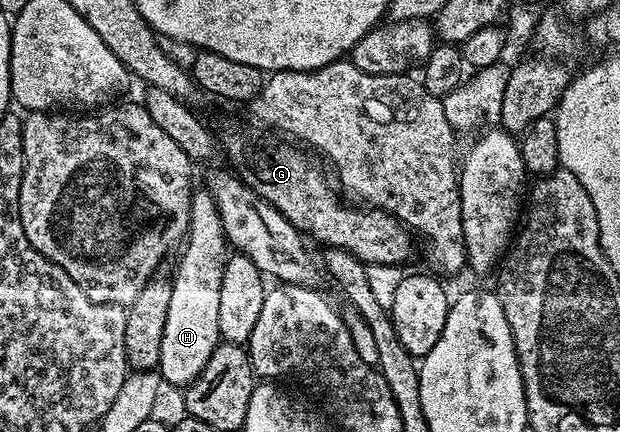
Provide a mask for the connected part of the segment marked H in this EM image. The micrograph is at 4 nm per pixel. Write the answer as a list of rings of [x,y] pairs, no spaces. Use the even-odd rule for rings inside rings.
[[[198,188],[190,196],[190,229],[181,247],[182,259],[178,262],[178,275],[172,278],[172,300],[168,300],[168,320],[164,320],[164,340],[160,340],[160,360],[156,367],[161,381],[170,386],[185,388],[204,372],[204,364],[218,347],[218,313],[220,312],[220,284],[224,280],[224,268],[228,257],[228,243],[224,224],[216,206],[216,200],[205,188]]]

